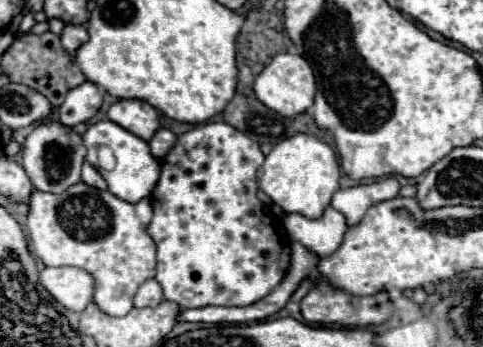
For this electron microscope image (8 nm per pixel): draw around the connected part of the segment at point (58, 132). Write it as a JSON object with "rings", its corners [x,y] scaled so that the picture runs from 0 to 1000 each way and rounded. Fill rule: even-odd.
{"rings":[[[81,354],[48,418],[48,487],[77,550],[126,556],[168,522],[168,476],[176,464],[176,418],[168,389],[126,354]]]}

